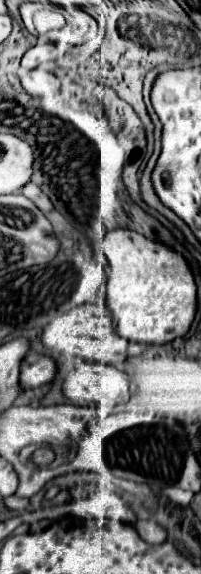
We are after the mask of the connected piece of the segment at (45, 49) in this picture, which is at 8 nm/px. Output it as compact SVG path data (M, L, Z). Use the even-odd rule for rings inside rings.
M38 43L32 49L26 51L26 55L22 57L22 67L24 69L36 69L40 63L46 61L54 61L56 59L56 49L50 43Z

